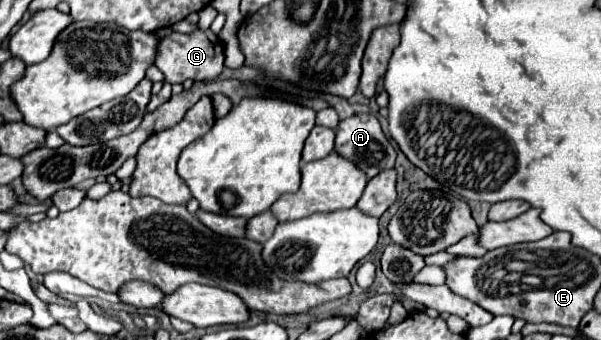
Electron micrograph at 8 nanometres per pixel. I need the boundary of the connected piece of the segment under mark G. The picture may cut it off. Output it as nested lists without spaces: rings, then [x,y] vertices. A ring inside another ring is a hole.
[[[193,31],[189,35],[183,33],[171,33],[161,39],[157,53],[155,53],[155,65],[165,75],[165,81],[169,83],[183,83],[185,79],[193,81],[211,81],[215,79],[223,69],[223,41],[211,31]]]

